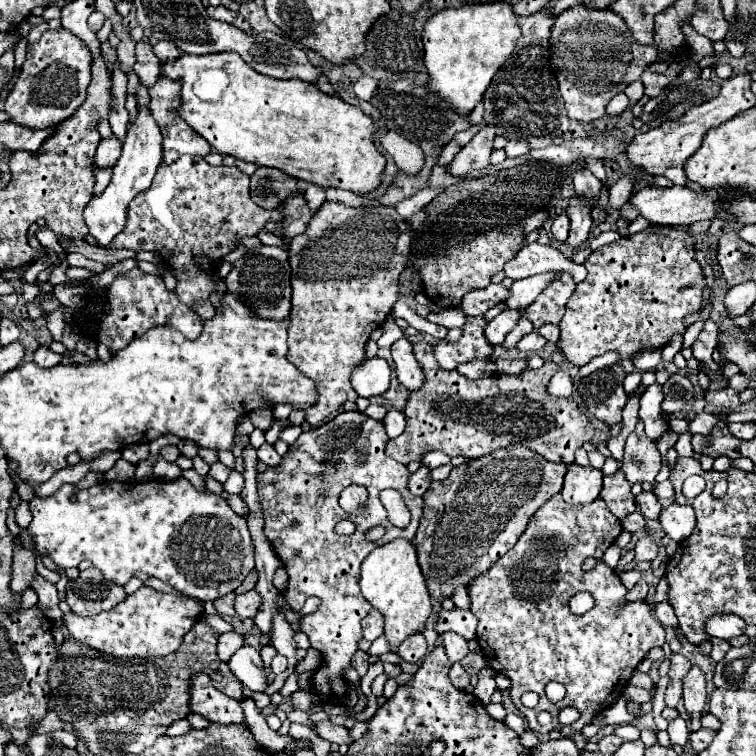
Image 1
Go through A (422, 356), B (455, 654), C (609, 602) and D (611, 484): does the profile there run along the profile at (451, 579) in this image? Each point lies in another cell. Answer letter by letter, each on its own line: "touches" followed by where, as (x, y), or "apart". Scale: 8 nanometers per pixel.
A: touches (525, 447)
B: apart
C: touches (515, 542)
D: apart

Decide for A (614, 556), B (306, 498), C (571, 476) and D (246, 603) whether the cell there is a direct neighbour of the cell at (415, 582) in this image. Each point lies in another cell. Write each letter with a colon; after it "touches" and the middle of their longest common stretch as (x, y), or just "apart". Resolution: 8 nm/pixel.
A: apart
B: touches (366, 557)
C: apart
D: apart

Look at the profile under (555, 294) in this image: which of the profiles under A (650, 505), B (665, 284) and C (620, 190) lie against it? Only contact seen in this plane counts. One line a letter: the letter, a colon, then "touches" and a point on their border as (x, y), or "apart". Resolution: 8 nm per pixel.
A: apart
B: touches (566, 303)
C: apart

